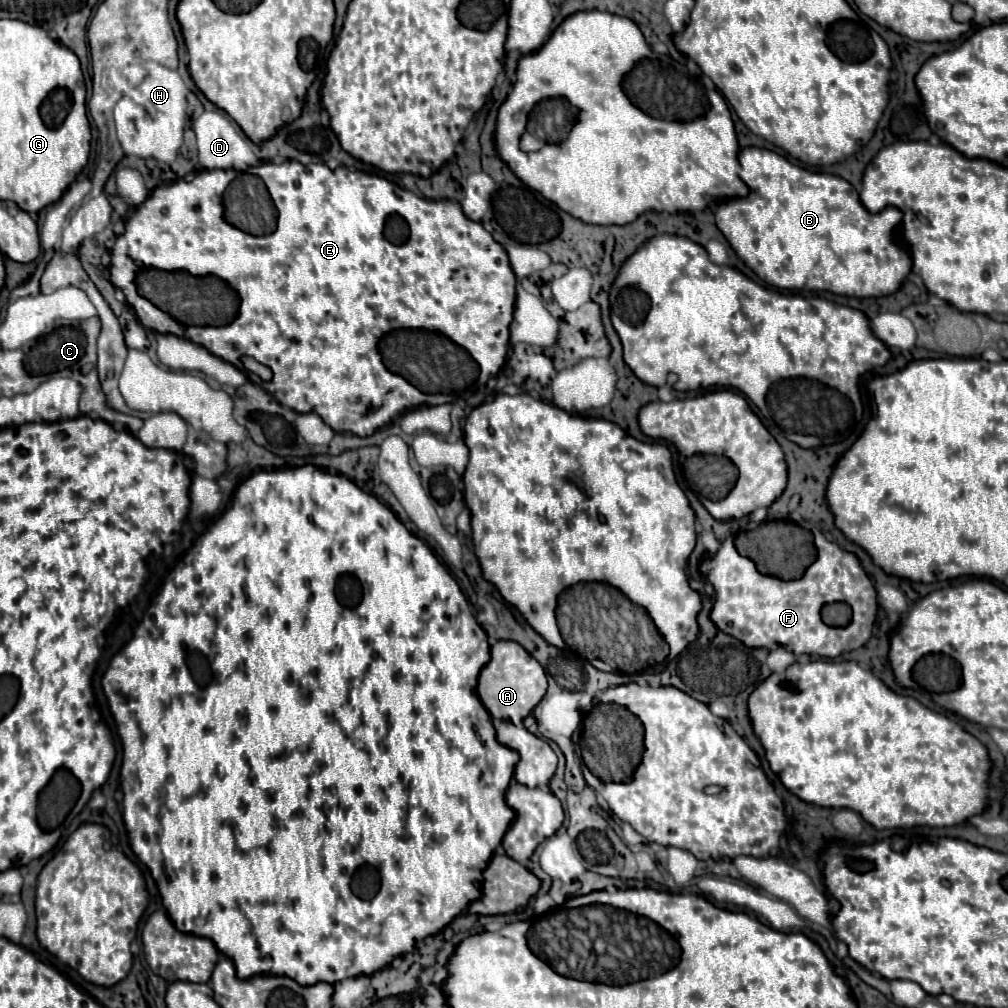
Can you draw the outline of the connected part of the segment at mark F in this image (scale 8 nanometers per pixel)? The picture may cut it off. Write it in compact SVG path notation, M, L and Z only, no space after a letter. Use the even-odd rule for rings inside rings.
M819 528L812 529L812 533L817 560L799 580L785 582L773 576L761 576L749 558L737 554L731 536L721 542L715 556L705 556L699 564L699 572L715 590L715 602L711 608L713 624L749 648L773 650L781 646L793 654L827 658L861 648L871 638L877 614L875 588L853 554L843 552L835 542L829 542ZM825 602L847 602L853 608L851 622L843 628L823 624L819 612Z

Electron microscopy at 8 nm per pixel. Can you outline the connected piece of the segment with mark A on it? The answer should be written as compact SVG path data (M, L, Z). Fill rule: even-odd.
M499 640L491 648L491 660L479 674L477 694L493 718L509 720L515 726L521 726L523 718L539 704L545 690L545 670L537 664L537 660L533 660L533 656L529 656L529 652L525 652L525 648L511 640Z

